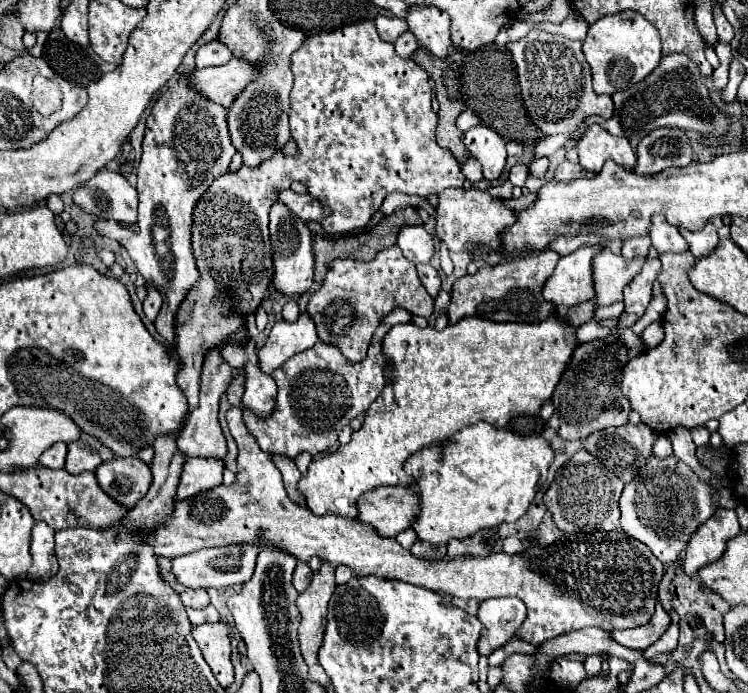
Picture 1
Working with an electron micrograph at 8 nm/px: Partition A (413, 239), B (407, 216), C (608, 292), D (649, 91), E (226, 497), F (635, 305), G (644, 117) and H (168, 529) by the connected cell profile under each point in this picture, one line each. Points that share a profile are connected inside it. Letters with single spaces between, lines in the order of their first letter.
A
B
C
D G
E H
F

